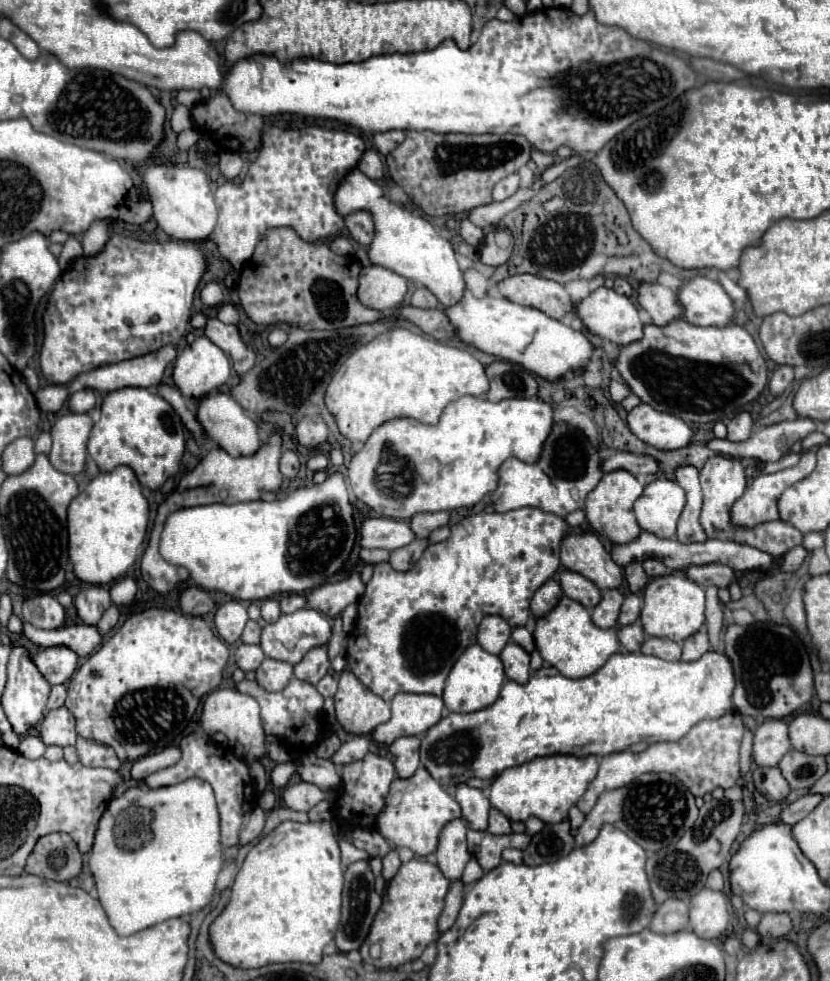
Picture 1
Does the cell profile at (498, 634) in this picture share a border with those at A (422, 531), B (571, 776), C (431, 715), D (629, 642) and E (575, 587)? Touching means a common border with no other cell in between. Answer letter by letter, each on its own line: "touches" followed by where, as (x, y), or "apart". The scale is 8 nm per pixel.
A: apart
B: apart
C: apart
D: apart
E: apart

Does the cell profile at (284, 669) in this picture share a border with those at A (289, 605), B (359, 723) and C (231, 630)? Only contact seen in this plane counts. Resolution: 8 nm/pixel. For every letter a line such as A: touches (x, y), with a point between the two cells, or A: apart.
A: apart
B: apart
C: apart

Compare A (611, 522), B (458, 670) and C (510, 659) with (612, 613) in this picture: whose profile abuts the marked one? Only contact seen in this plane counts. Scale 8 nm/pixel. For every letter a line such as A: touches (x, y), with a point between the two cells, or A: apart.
A: apart
B: apart
C: apart

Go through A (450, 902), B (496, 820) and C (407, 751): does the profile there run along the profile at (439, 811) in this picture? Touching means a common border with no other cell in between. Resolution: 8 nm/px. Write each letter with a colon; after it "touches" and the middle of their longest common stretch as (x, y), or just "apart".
A: apart
B: apart
C: touches (411, 775)

